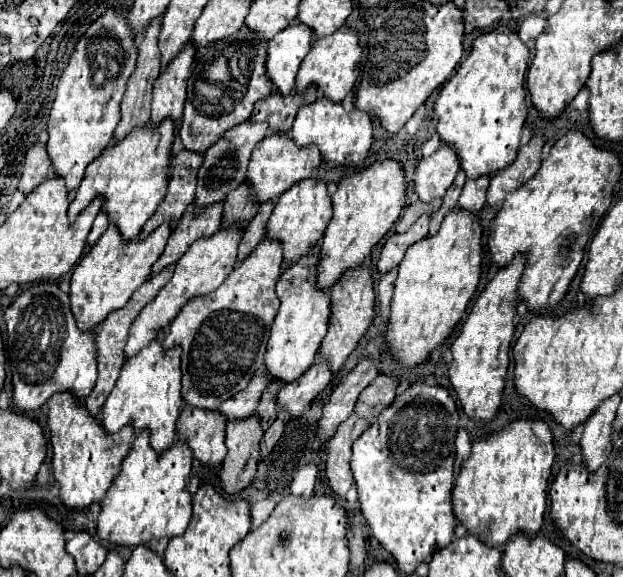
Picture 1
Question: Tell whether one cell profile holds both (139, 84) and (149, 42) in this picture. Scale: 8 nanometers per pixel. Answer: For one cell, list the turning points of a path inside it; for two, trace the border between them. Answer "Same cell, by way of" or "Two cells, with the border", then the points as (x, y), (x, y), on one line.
Same cell, by way of (142, 63)

